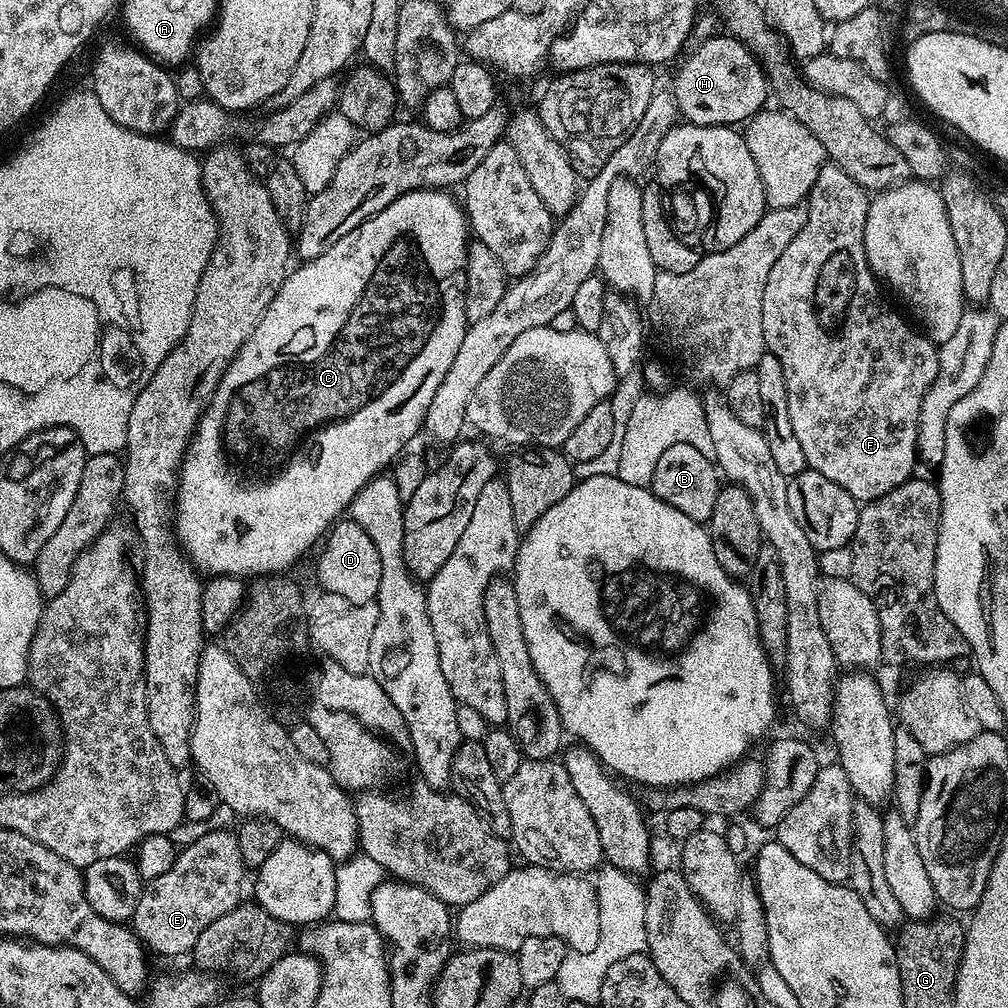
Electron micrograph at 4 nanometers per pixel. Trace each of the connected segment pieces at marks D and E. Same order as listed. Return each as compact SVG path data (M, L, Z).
M341 518L329 527L323 546L320 561L316 564L316 576L321 584L319 587L330 594L338 594L338 598L346 598L346 602L365 604L375 600L378 594L378 582L382 582L382 562L378 558L374 542L370 542L370 537L366 535L366 530L362 530L362 526L358 526L351 518Z
M221 831L219 836L220 840L200 836L193 844L181 847L170 870L143 885L130 927L149 953L157 952L160 956L191 953L198 934L242 902L240 887L246 875L242 850L238 850L231 831Z

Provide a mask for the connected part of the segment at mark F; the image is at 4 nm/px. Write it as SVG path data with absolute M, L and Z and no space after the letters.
M831 162L824 163L822 170L818 170L818 178L814 178L814 186L806 201L806 226L798 230L798 238L794 238L794 242L790 242L790 246L782 250L778 262L774 262L774 270L770 270L770 278L766 278L766 290L762 294L764 347L774 354L774 358L778 358L778 362L782 362L782 374L786 374L786 398L790 402L790 422L794 426L798 443L802 446L802 454L806 454L808 468L830 478L830 482L838 482L838 486L842 486L842 490L846 490L846 494L850 494L858 502L882 498L890 494L890 490L902 486L902 482L913 479L917 461L918 418L928 387L934 382L934 378L938 378L940 353L939 347L923 331L915 327L912 329L890 305L880 301L881 285L870 270L864 245L869 199L869 193L862 186L858 186L858 182L854 182L854 178L846 174L846 170Z

